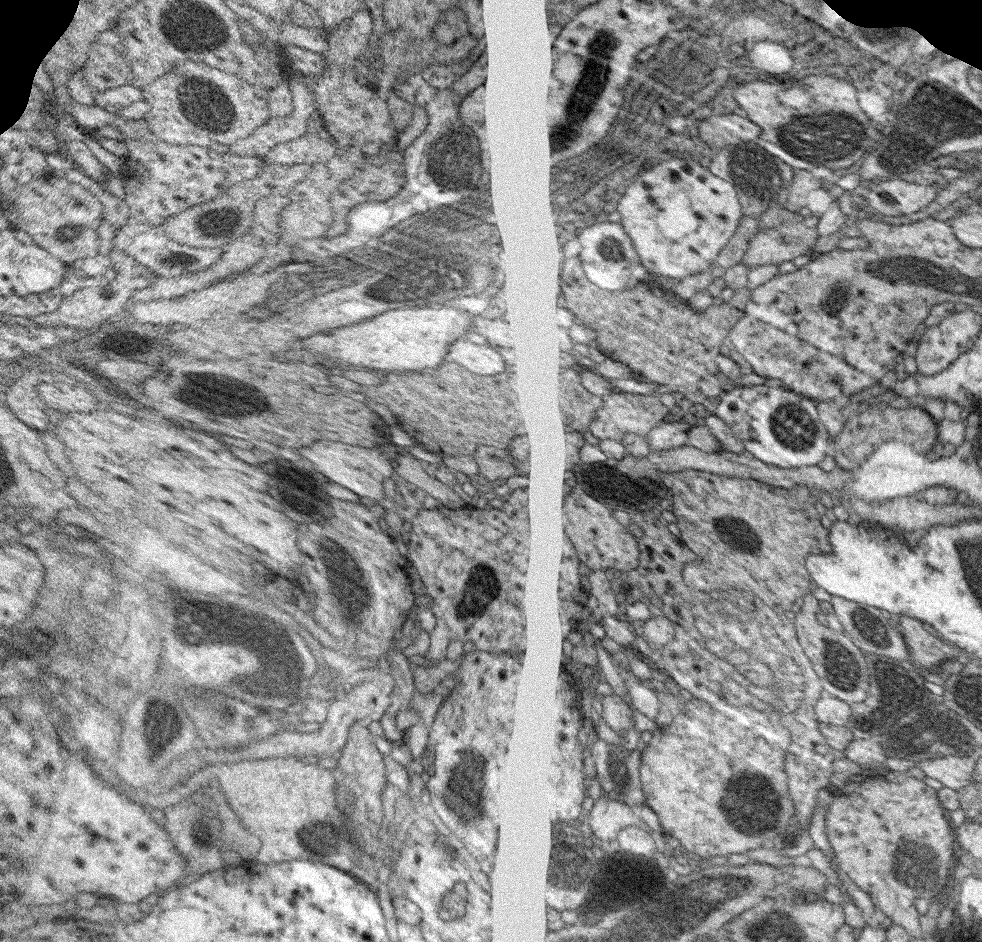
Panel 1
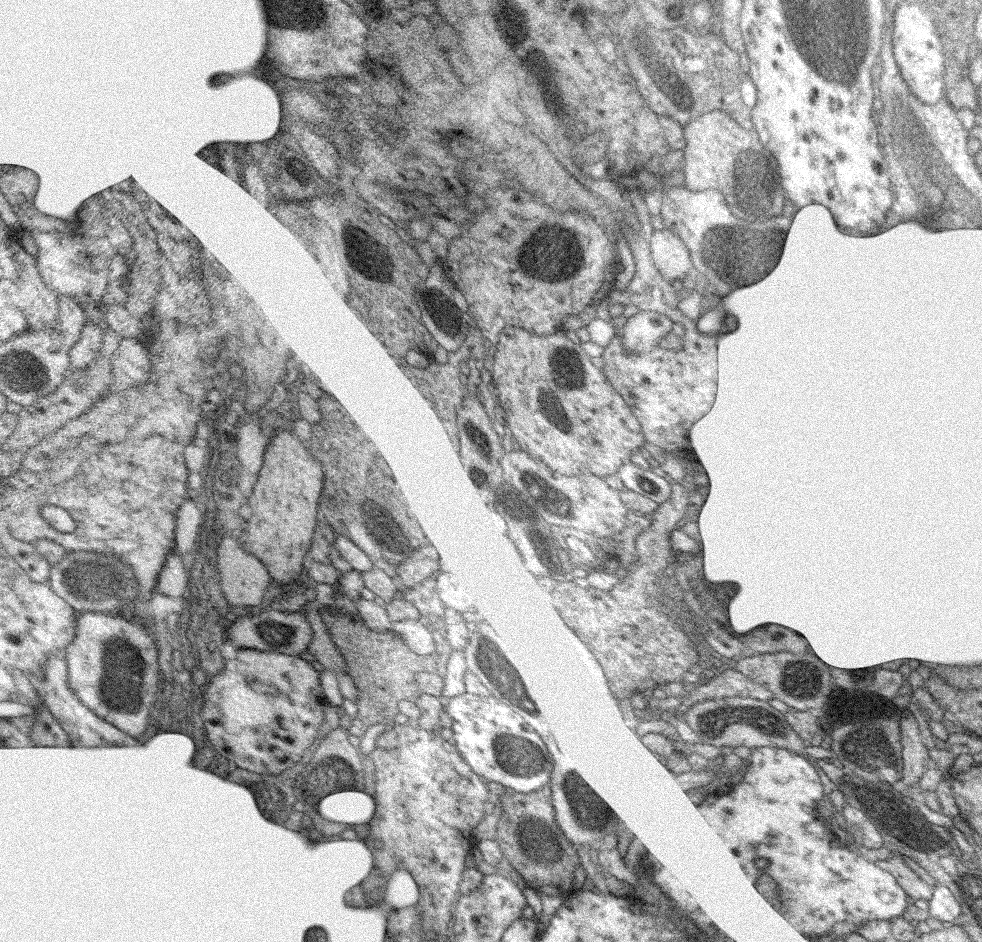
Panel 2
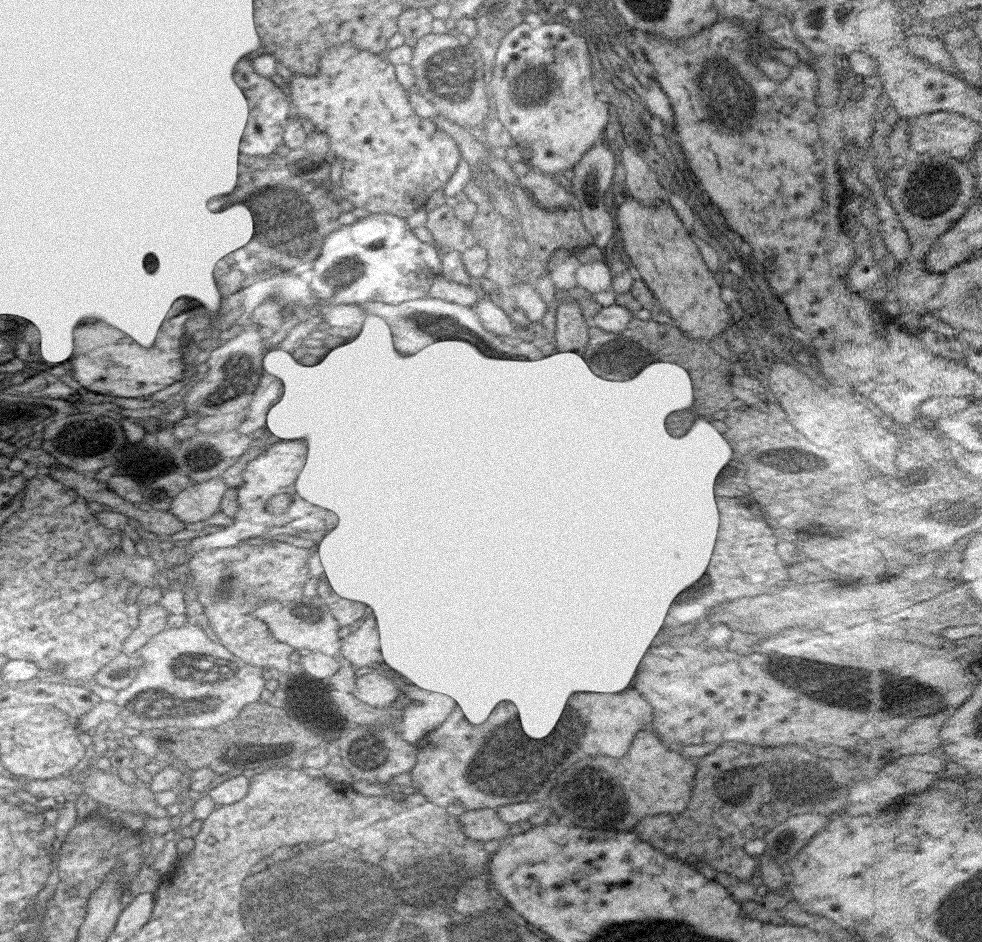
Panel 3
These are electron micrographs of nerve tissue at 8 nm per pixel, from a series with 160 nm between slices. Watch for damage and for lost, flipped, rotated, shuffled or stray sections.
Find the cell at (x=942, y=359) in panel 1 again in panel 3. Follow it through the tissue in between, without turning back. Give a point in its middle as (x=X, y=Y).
(x=260, y=112)

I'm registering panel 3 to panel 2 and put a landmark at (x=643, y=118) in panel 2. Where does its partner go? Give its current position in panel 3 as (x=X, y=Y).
(x=741, y=730)

